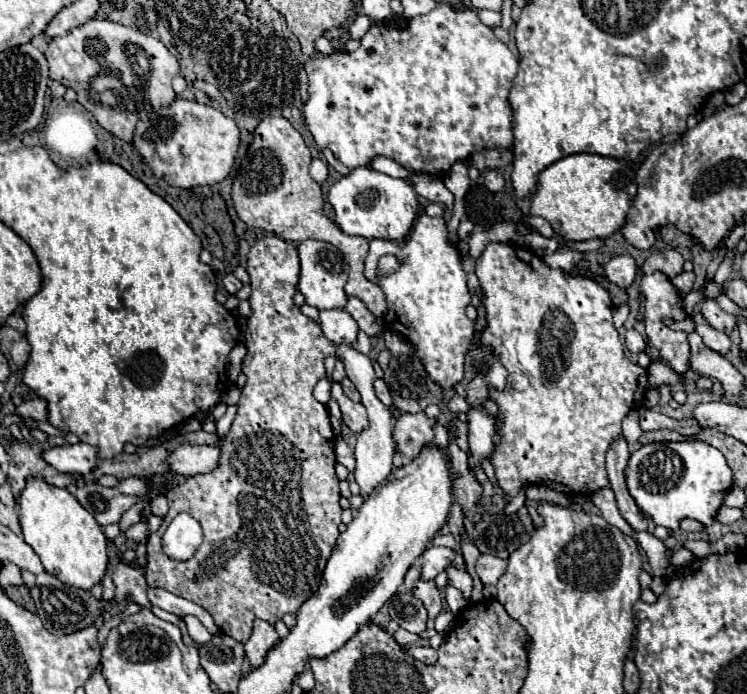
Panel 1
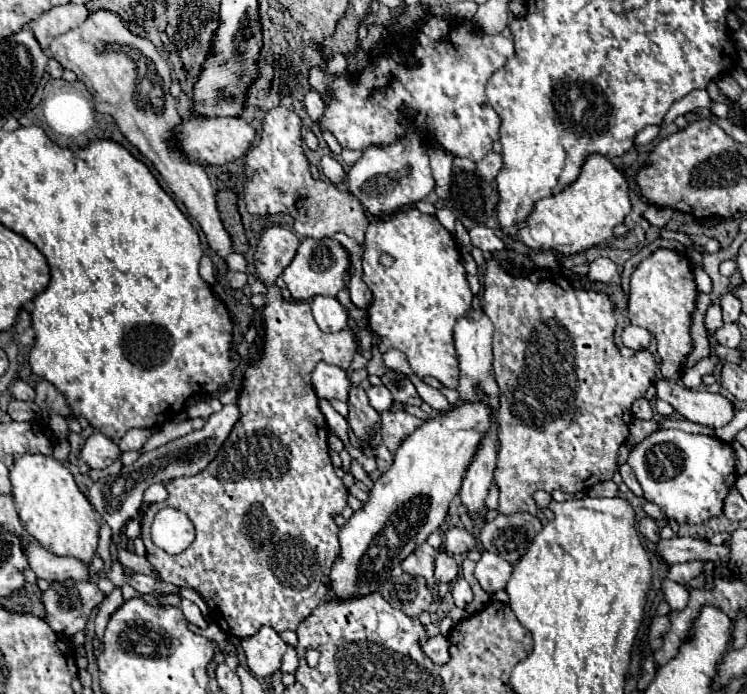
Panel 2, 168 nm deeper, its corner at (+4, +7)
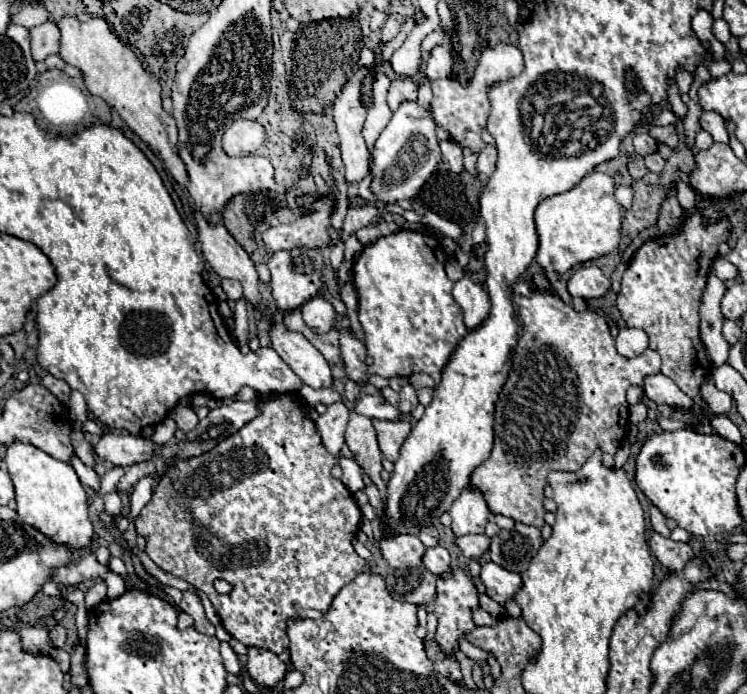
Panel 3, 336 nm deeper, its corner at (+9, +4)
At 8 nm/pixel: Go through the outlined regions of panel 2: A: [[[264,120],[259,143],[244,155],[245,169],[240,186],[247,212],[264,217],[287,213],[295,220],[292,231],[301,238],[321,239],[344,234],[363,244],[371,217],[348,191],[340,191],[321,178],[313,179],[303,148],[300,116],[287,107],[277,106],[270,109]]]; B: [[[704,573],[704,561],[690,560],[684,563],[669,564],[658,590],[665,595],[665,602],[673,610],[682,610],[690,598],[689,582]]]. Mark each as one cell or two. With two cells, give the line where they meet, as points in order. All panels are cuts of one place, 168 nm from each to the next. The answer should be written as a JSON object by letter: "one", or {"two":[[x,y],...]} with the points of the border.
{"A":"one","B":{"two":[[663,576],[684,585],[689,590]]}}

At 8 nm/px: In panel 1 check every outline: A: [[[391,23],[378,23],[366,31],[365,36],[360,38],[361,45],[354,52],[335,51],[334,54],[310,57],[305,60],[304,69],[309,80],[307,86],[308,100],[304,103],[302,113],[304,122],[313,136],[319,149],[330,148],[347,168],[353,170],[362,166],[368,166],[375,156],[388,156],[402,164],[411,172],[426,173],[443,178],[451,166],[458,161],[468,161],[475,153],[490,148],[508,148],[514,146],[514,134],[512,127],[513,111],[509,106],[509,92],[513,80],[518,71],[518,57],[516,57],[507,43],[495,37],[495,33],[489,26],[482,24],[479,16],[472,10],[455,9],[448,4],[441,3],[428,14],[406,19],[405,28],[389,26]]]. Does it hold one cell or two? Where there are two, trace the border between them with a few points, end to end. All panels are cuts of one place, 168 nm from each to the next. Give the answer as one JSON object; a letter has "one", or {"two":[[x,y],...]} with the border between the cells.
{"A":"one"}

